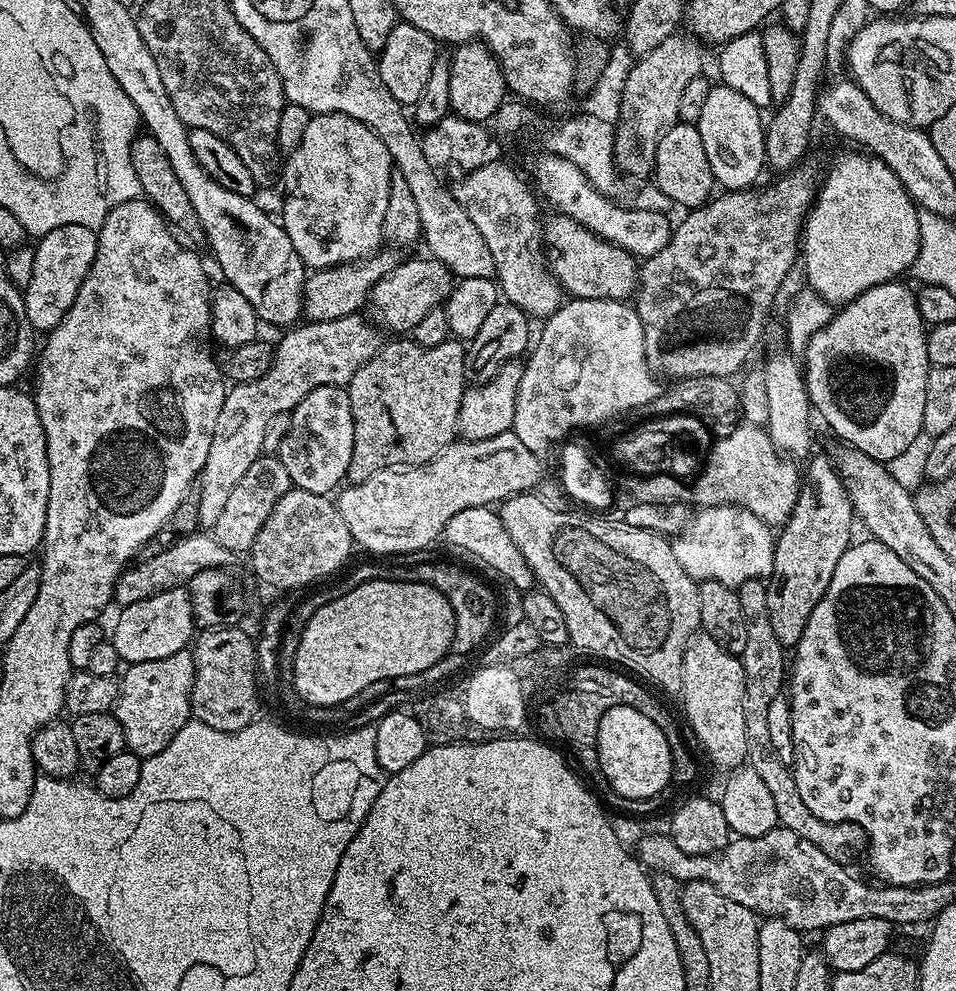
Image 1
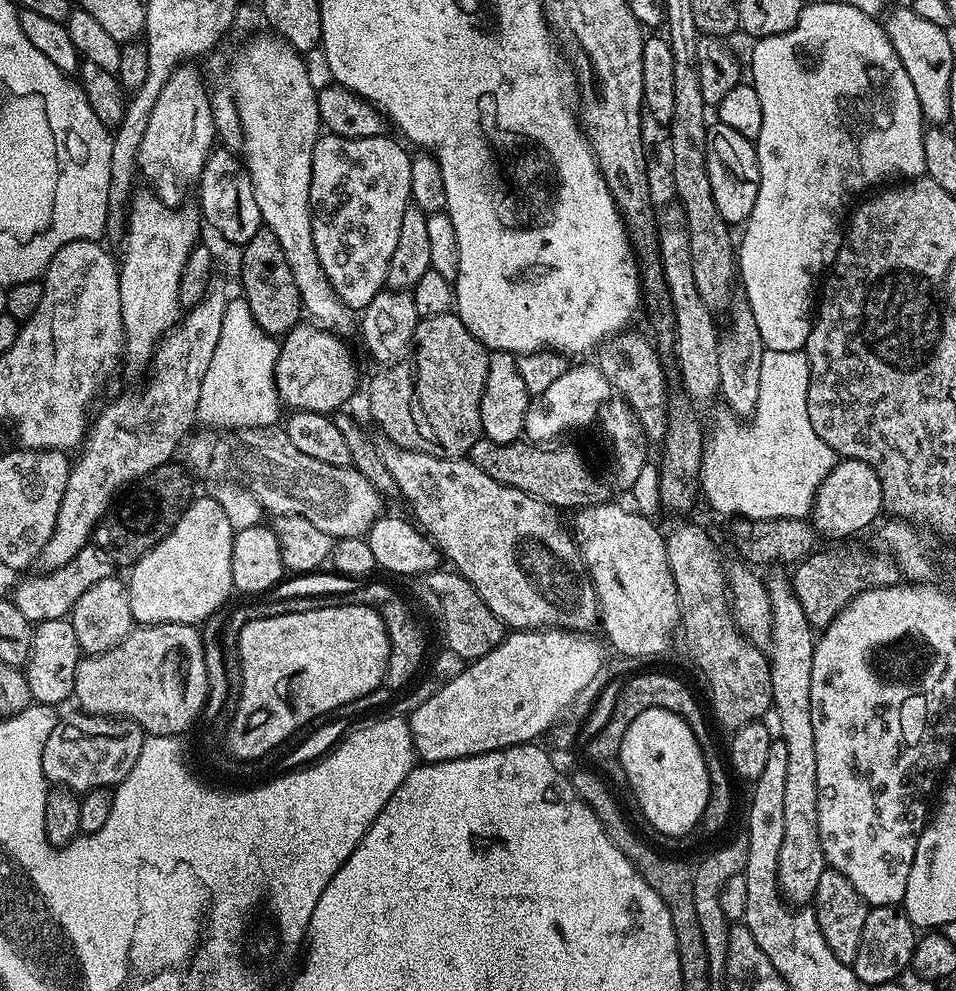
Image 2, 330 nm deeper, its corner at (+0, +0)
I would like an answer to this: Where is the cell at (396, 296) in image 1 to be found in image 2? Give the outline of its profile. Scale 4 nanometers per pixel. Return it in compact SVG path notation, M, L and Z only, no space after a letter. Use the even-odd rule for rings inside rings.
M301 322L284 333L276 359L276 389L281 405L292 412L335 413L356 392L356 364L341 337L315 322Z

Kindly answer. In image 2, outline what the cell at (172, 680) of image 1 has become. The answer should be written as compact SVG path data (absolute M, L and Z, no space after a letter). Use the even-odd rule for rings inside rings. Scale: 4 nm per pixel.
M83 710L77 713L65 720L64 717L57 719L54 730L50 730L50 738L46 738L42 770L49 785L83 794L91 788L112 788L120 784L138 761L146 735L144 729L127 718L90 716Z

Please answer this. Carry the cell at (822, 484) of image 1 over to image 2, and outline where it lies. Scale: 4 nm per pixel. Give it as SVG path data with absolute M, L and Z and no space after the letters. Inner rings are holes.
M841 459L832 467L830 474L826 474L822 486L818 486L818 494L812 503L810 524L815 531L817 528L832 540L844 540L870 527L883 508L882 482L878 482L878 474L874 474L866 462Z

